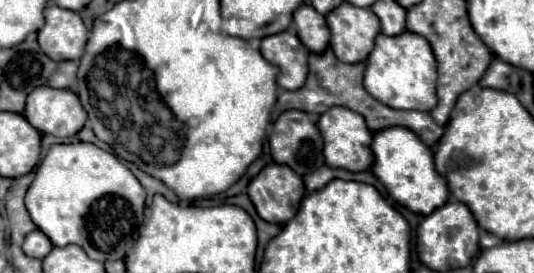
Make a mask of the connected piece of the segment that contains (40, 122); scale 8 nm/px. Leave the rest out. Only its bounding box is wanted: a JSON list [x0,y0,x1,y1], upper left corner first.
[25,86,87,138]

